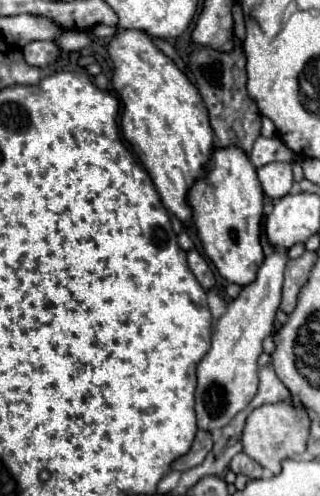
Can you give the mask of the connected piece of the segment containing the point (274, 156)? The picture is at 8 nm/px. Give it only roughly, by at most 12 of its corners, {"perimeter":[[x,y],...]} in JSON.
{"perimeter":[[260,136],[250,160],[256,168],[270,162],[296,162],[280,138]]}

